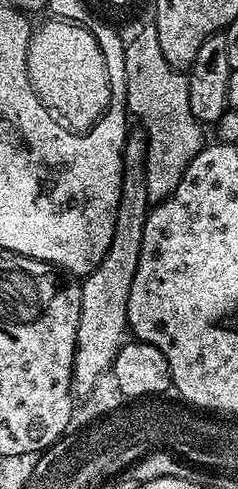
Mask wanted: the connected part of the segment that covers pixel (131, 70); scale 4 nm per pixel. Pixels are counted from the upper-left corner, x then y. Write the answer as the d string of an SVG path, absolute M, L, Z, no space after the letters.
M148 23L145 29L140 29L124 46L124 66L126 67L126 102L140 112L142 120L148 124L146 140L148 154L146 155L146 187L149 202L163 201L178 187L178 179L190 167L194 155L198 155L206 144L201 122L197 121L194 111L190 111L190 87L187 76L181 70L174 68L162 55L162 46L158 43L155 24Z

